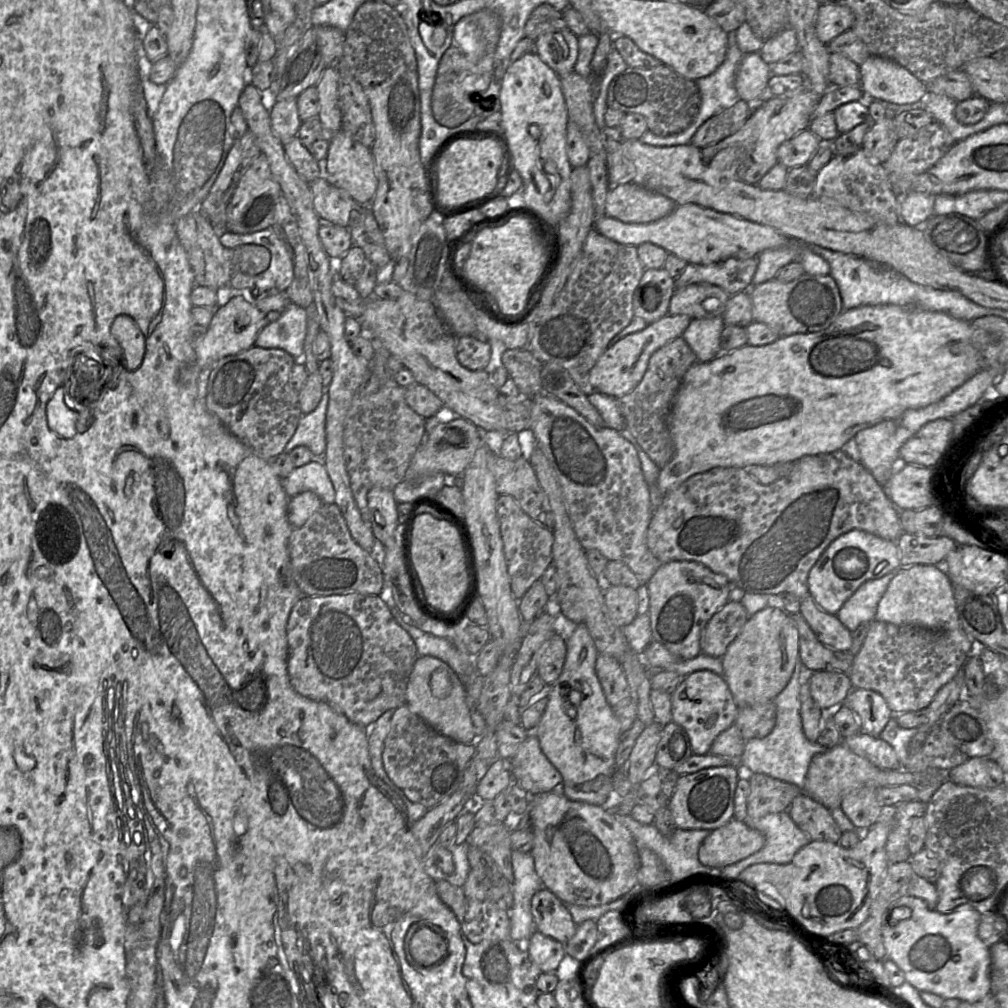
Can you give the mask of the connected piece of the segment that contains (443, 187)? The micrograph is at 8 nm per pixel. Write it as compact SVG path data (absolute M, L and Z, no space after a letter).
M456 140L437 160L438 203L446 207L456 207L491 192L497 184L496 175L500 164L501 149L494 140Z

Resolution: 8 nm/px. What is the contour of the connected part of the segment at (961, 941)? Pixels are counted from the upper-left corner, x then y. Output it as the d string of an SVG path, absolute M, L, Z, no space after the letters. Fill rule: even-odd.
M902 896L894 900L883 914L882 937L886 958L892 960L904 973L905 981L918 991L936 994L943 999L957 998L974 1003L990 994L990 947L978 937L981 914L969 904L956 907L949 914L931 910L915 896Z

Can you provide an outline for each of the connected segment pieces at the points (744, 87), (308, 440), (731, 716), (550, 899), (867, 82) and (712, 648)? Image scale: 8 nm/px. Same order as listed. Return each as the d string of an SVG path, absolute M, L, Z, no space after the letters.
M759 52L743 55L735 77L735 88L741 100L759 103L767 94L767 83L771 76L770 67Z
M324 393L318 406L308 414L302 414L292 438L286 444L283 452L289 453L293 448L304 445L315 458L324 457L326 450L326 413L329 394Z
M709 670L695 671L684 677L671 697L672 721L684 728L696 755L710 753L714 739L735 722L739 711L723 675Z
M541 887L531 899L531 913L536 930L564 944L571 939L577 925L565 903L546 887Z
M871 55L859 72L860 87L869 100L907 105L927 96L926 84L890 59Z
M728 602L702 629L702 654L722 658L749 618L741 602Z

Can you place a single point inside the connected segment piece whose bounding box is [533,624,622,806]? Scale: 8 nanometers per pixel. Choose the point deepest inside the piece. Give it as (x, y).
(578, 732)

